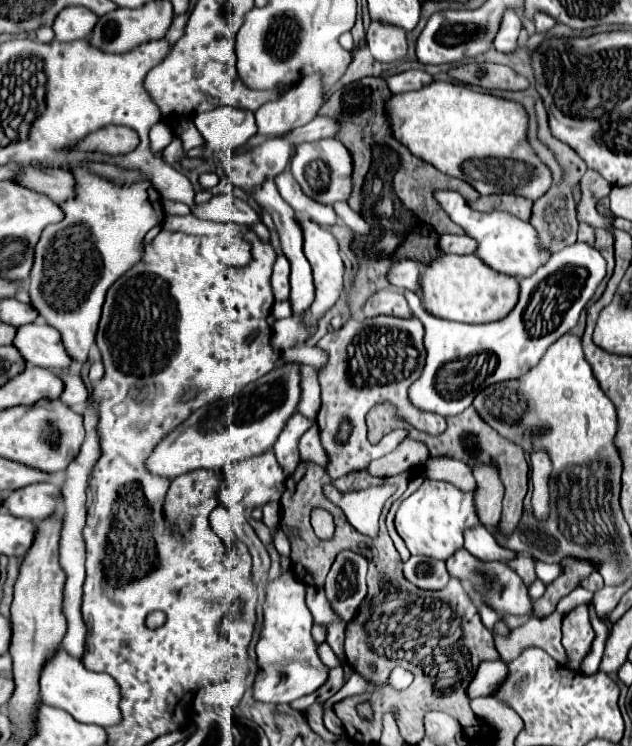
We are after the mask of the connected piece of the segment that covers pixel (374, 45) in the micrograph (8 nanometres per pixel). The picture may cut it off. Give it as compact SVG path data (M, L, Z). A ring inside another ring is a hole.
M372 21L366 33L366 41L372 57L380 63L392 63L408 57L406 33L400 27Z

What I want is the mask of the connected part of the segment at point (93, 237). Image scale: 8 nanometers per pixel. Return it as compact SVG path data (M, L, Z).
M78 169L74 177L76 177L76 197L72 201L62 203L62 211L66 213L64 221L56 225L48 225L42 231L42 237L36 245L36 257L30 273L28 291L32 297L32 305L40 313L40 317L48 325L54 325L60 331L70 357L78 363L84 363L88 357L88 349L96 337L100 311L108 287L142 259L144 235L152 227L164 221L164 209L162 209L160 193L150 183L116 187L106 179L102 181L102 177L94 177L92 173L86 173L86 169Z

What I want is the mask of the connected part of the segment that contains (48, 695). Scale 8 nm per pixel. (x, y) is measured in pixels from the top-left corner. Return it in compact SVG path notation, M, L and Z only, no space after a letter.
M60 649L42 669L40 699L46 705L54 705L56 709L70 713L76 721L94 723L104 729L108 729L110 725L118 725L118 721L122 721L122 713L120 713L122 695L118 683L106 673L88 671L78 659L70 657L64 649Z

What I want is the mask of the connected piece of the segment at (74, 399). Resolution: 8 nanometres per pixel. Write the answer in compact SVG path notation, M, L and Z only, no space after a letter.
M70 369L58 371L58 375L62 377L62 381L66 383L66 389L64 389L64 393L62 393L60 399L68 407L74 407L74 405L80 405L80 403L84 403L88 399L88 389L84 387L84 383L82 383L82 379L80 379L78 373L72 373L72 375L68 375L68 373L70 373Z

